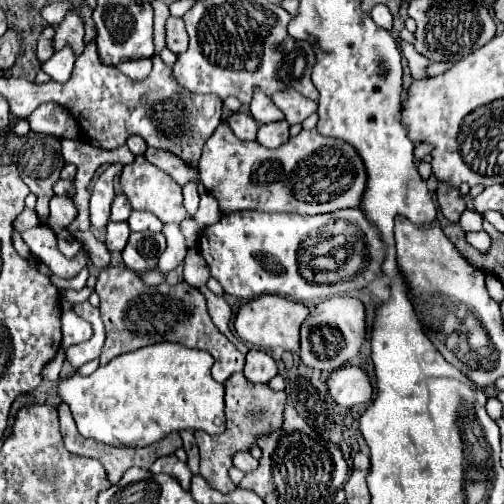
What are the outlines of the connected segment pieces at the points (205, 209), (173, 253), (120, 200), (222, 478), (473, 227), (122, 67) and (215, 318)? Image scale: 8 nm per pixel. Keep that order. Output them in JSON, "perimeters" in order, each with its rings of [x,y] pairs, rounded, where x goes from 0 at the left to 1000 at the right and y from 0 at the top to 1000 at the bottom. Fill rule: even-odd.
{"perimeters":[[[[405,377],[405,381],[397,385],[397,409],[393,409],[393,417],[389,417],[385,437],[393,440],[397,452],[413,452],[413,448],[421,448],[425,440],[433,440],[437,429],[440,429],[440,425],[437,425],[437,417],[433,417],[429,393],[425,393],[417,381]],[[397,429],[405,429],[405,433],[397,433]]],[[[325,444],[325,468],[329,468],[331,492],[317,508],[313,532],[321,540],[345,536],[353,524],[365,516],[365,504],[371,500],[369,480],[357,456],[357,444]]],[[[246,385],[230,389],[226,401],[222,401],[222,429],[218,429],[222,440],[246,440],[246,437],[254,437],[258,421],[262,421],[262,413],[258,413],[254,393]]],[[[480,738],[460,742],[448,754],[448,853],[440,861],[417,865],[409,857],[385,857],[393,889],[397,889],[397,940],[417,956],[421,968],[437,976],[460,976],[468,964],[452,948],[452,933],[460,929],[460,905],[468,897],[492,897],[512,865],[540,861],[560,849],[560,817],[567,806],[567,782],[540,774],[532,762],[500,762],[488,754]]],[[[925,415],[913,431],[911,446],[921,464],[946,460],[958,452],[958,431],[942,419]]],[[[262,119],[262,127],[234,127],[238,143],[246,143],[262,159],[282,159],[302,139],[302,119]]],[[[397,571],[413,595],[413,619],[421,627],[421,639],[429,643],[429,651],[440,659],[462,683],[478,679],[478,675],[464,663],[464,655],[456,651],[456,631],[460,631],[460,615],[452,607],[452,599],[440,587],[421,583],[413,571]]]]}

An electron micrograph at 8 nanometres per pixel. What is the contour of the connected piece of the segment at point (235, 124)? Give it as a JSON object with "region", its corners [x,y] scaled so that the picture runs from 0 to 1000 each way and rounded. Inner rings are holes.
{"region":[[[464,222],[452,234],[452,250],[476,278],[508,278],[512,246],[504,242],[504,234],[496,234],[492,222]]]}

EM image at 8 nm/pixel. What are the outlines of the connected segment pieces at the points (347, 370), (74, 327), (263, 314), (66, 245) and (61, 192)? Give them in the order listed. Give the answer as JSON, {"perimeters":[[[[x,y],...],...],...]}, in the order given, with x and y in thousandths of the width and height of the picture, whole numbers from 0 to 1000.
{"perimeters":[[[[683,726],[651,750],[651,778],[679,810],[726,802],[738,790],[738,762],[714,726]]],[[[143,615],[139,619],[123,619],[123,687],[135,690],[143,683],[155,679],[171,679],[183,671],[183,647],[163,635],[159,627],[151,627]]],[[[524,583],[524,587],[512,587],[512,591],[496,595],[492,603],[484,603],[476,611],[476,619],[472,619],[468,635],[464,635],[464,651],[468,651],[468,663],[484,679],[496,679],[504,690],[532,694],[532,690],[556,687],[563,694],[591,698],[595,647],[607,635],[611,623],[615,623],[615,615],[603,603],[595,603],[595,599],[571,595],[571,591],[560,591],[560,587]]],[[[123,456],[123,460],[115,464],[115,492],[119,492],[119,500],[123,500],[131,512],[147,512],[147,508],[159,500],[159,484],[147,480],[147,472],[143,472],[131,456]]],[[[115,357],[111,365],[107,365],[107,385],[111,389],[147,389],[151,385],[151,377],[147,377],[147,361],[143,357]]]]}

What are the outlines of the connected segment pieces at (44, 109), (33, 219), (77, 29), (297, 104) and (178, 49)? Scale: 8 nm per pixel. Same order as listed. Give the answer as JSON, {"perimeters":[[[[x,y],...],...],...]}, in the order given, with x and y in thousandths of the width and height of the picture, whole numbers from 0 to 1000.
{"perimeters":[[[[91,202],[60,226],[60,254],[75,266],[99,266],[111,274],[159,274],[155,246],[139,234],[139,222],[115,206]]],[[[48,413],[46,421],[28,437],[26,450],[44,460],[54,454],[67,452],[79,444],[67,415]]],[[[135,28],[127,36],[127,44],[111,56],[111,71],[107,71],[107,103],[139,91],[147,99],[147,107],[163,107],[163,99],[171,95],[171,83],[167,83],[167,48],[159,40],[155,28]]],[[[560,179],[552,187],[540,187],[540,198],[563,222],[571,246],[591,246],[627,222],[627,202],[603,194],[587,179]]],[[[337,32],[329,44],[329,95],[345,107],[361,107],[373,99],[373,63],[365,56],[361,36]]]]}

